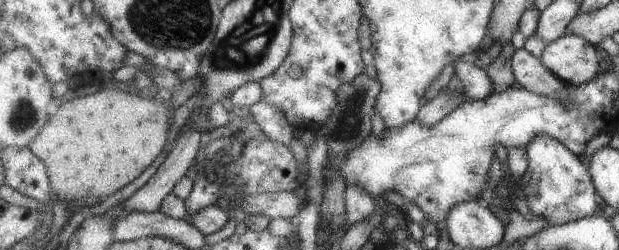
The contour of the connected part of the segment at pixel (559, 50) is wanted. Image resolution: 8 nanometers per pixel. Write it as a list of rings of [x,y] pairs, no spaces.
[[[567,34],[548,44],[542,58],[559,78],[571,85],[589,84],[600,74],[597,45],[577,34]]]

